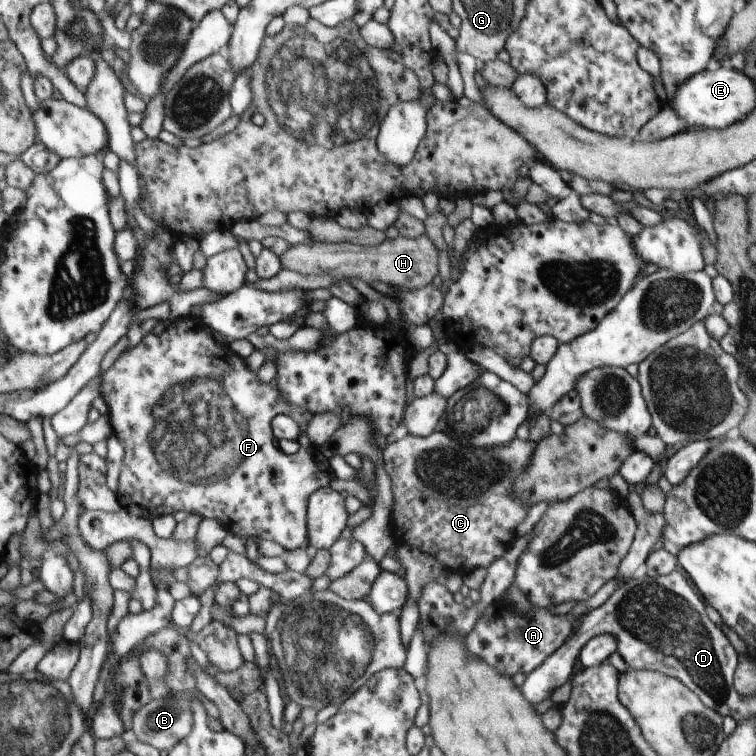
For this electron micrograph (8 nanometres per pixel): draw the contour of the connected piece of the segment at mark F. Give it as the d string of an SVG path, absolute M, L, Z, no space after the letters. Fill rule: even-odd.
M199 317L176 318L171 320L171 324L165 327L159 334L147 333L141 337L141 340L129 352L123 353L118 357L113 366L109 368L103 375L102 380L102 396L107 401L110 408L109 417L112 420L114 434L117 435L125 446L125 464L120 472L120 486L118 487L118 499L124 506L126 513L134 514L142 519L151 521L152 518L172 515L173 513L183 511L186 514L195 513L200 518L218 520L224 528L231 534L247 539L263 538L279 543L287 550L295 550L296 548L309 548L311 550L328 550L339 538L339 534L343 534L341 530L345 528L345 520L348 520L345 514L345 506L343 506L343 498L331 490L331 488L321 488L329 484L329 476L323 470L317 470L315 462L313 462L313 448L309 444L306 433L306 426L313 418L305 407L301 408L289 404L285 397L278 391L276 382L261 382L257 379L257 373L249 370L237 353L229 350L225 345L221 345L214 339L209 328L203 326ZM277 415L289 415L297 424L300 430L298 449L293 454L285 454L277 445L277 440L271 430L271 419Z

